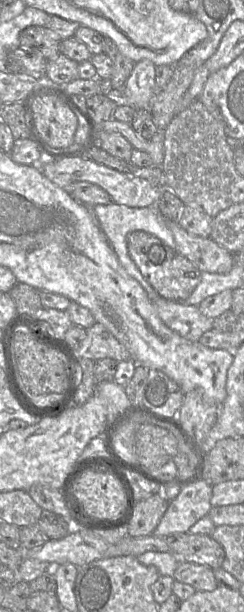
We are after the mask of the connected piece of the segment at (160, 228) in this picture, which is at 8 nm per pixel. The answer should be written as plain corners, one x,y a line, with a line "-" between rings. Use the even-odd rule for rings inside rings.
111,202
107,205
96,205
93,207
93,209
97,222
102,232
106,236
108,242
110,243
111,247
115,251
121,265
125,268
125,270
131,277
136,279
141,284
141,286
147,292
149,298
151,300
155,300
160,295
143,277
140,270
138,269
134,261
131,259
127,247
127,236
133,231
145,231
156,236
157,238
165,242
167,245
169,245
171,248
176,249
175,240
168,226
167,220
161,215
156,206
149,206
145,208
132,208

